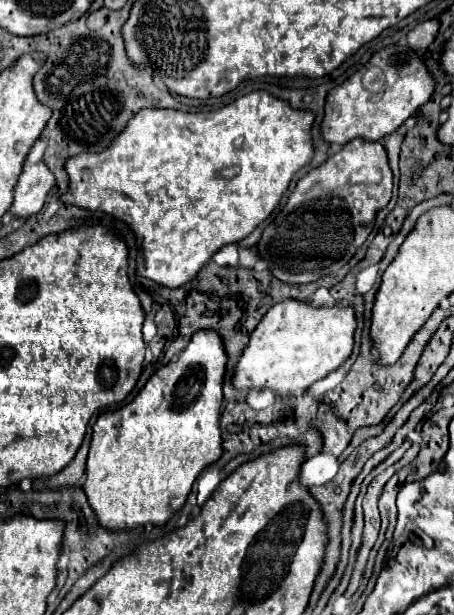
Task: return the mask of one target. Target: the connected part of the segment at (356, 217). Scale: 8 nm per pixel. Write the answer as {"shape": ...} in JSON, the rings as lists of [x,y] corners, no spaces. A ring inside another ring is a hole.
{"shape":[[[348,141],[336,155],[328,157],[320,167],[306,173],[290,193],[280,213],[266,225],[258,241],[258,255],[268,263],[268,271],[284,283],[312,283],[320,277],[344,267],[362,247],[374,227],[378,209],[386,207],[392,197],[392,171],[388,167],[386,151],[380,143]]]}

